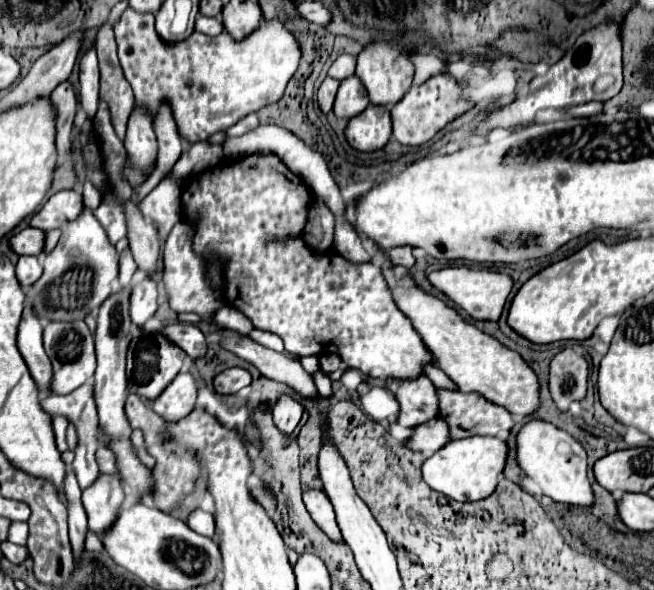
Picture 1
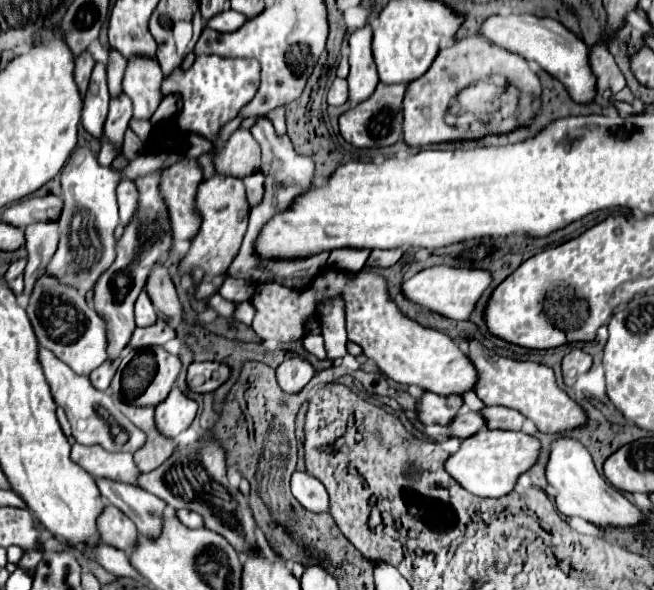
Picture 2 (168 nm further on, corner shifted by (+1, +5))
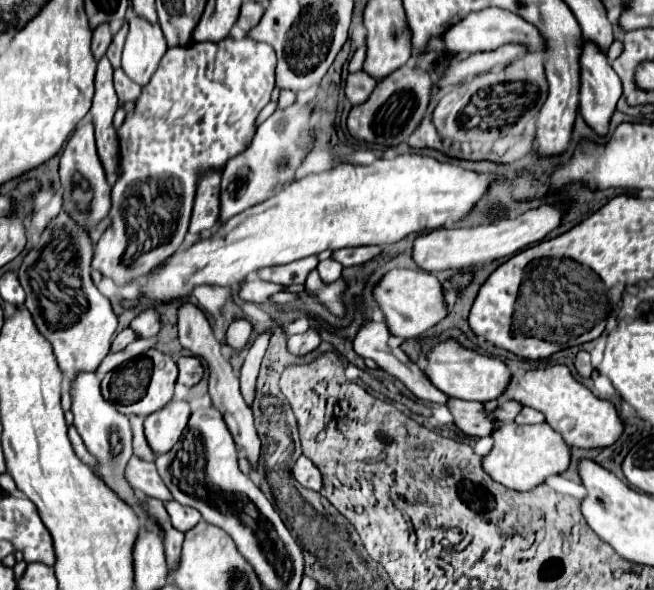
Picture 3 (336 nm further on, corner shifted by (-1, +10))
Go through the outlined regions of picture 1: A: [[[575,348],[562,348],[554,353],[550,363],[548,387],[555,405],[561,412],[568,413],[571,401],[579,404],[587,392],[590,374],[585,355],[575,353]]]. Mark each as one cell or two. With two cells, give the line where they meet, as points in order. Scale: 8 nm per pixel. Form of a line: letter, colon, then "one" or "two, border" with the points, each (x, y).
A: one

